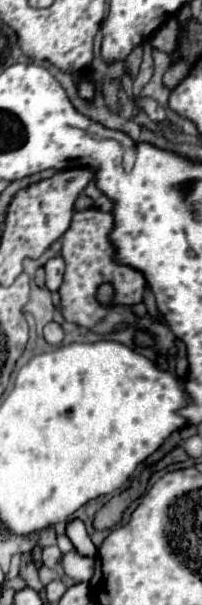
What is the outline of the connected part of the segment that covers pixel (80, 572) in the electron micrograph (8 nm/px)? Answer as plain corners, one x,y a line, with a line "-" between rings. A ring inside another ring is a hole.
78,550
64,554
62,566
64,566
64,572
76,582
88,582
94,572
94,560
88,556
82,556

